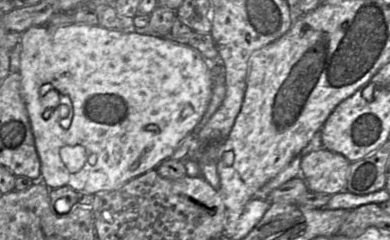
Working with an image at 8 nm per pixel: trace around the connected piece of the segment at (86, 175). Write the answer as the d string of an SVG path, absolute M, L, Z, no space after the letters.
M72 23L61 26L44 24L31 26L22 32L19 43L22 44L19 66L21 94L27 107L36 151L40 158L42 183L49 189L68 186L82 193L108 192L150 169L156 169L199 124L212 98L213 80L210 63L197 49L158 35L145 34L138 30L108 29L99 24Z

